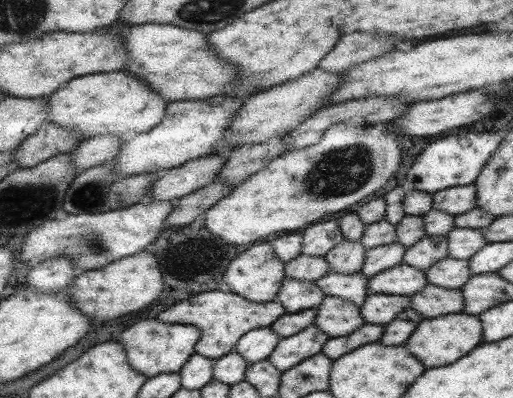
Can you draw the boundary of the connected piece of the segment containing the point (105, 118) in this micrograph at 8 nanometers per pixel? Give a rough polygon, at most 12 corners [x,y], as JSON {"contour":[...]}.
{"contour":[[124,71],[74,77],[46,122],[96,135],[146,133],[168,101]]}

